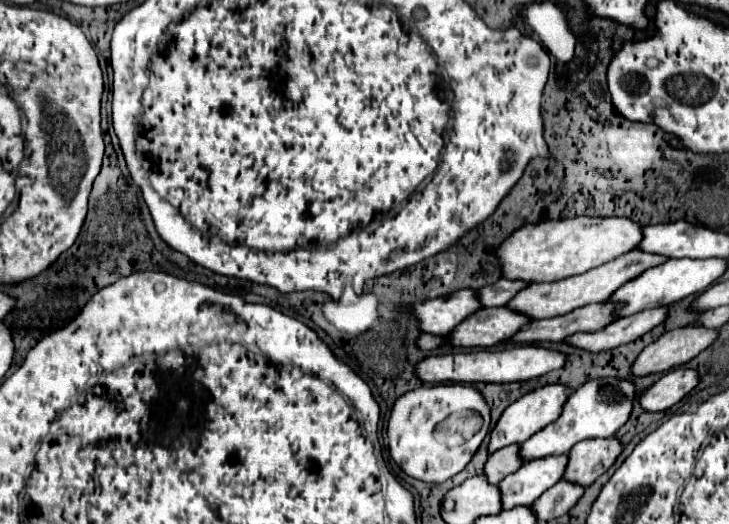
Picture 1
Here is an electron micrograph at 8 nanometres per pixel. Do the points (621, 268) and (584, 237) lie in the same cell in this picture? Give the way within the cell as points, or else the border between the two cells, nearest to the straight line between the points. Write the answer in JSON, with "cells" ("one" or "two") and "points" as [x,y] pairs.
{"cells":"two","points":[[584,273],[600,265],[608,264],[608,261],[616,260],[616,257],[624,256],[624,253],[632,252],[638,248]]}

